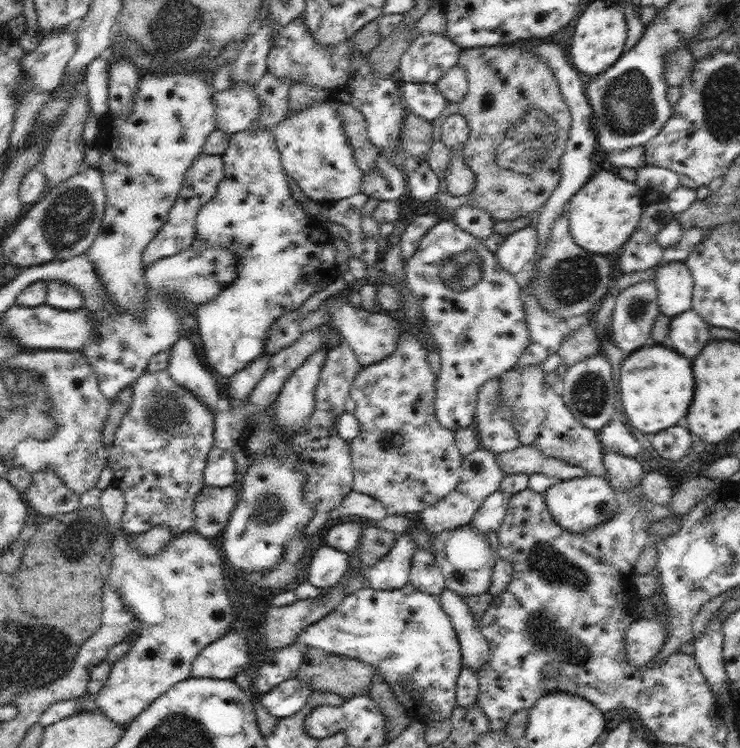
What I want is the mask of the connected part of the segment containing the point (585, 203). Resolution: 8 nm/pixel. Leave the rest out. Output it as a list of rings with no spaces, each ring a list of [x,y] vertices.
[[[604,170],[593,173],[567,204],[570,234],[574,236],[576,244],[590,252],[616,252],[640,226],[644,205],[643,192],[635,182],[624,180],[614,173],[608,174]]]

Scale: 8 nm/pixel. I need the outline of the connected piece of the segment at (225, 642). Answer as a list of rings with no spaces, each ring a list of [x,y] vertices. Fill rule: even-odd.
[[[233,628],[200,651],[190,677],[232,679],[244,671],[248,662],[248,638],[242,630],[234,632]]]

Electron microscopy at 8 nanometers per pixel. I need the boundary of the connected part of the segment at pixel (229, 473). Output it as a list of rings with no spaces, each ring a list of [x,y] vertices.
[[[212,447],[208,453],[203,479],[206,485],[231,486],[236,480],[236,462],[230,453],[220,447]]]

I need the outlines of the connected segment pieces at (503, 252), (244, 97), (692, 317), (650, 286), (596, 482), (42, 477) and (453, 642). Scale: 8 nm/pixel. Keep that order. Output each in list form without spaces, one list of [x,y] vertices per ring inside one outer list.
[[[527,227],[507,235],[498,250],[496,250],[495,256],[498,264],[500,264],[504,270],[514,275],[520,272],[527,262],[534,260],[536,251],[538,251],[538,234],[536,234],[536,229]]]
[[[253,86],[216,91],[213,100],[218,118],[217,128],[231,136],[236,132],[248,131],[260,123],[261,104]]]
[[[694,309],[682,312],[671,319],[668,338],[676,352],[692,360],[712,340],[710,325]]]
[[[644,280],[644,282],[632,284],[632,286],[621,290],[616,297],[612,315],[612,332],[614,333],[616,346],[625,354],[631,354],[636,352],[638,348],[642,348],[648,342],[648,338],[652,338],[651,332],[654,321],[660,313],[656,280]]]
[[[587,474],[584,477],[557,480],[544,493],[546,506],[555,521],[572,534],[584,534],[606,524],[618,512],[618,495],[606,478]]]
[[[52,467],[34,471],[31,476],[32,483],[23,497],[38,516],[69,513],[79,508],[80,495],[68,489]]]
[[[411,583],[400,589],[382,591],[366,587],[349,594],[327,616],[304,628],[295,643],[301,651],[305,646],[316,647],[371,664],[382,672],[394,697],[406,708],[410,718],[430,724],[432,721],[449,719],[452,715],[457,706],[458,675],[463,667],[460,642],[445,613],[437,597],[421,592]]]

